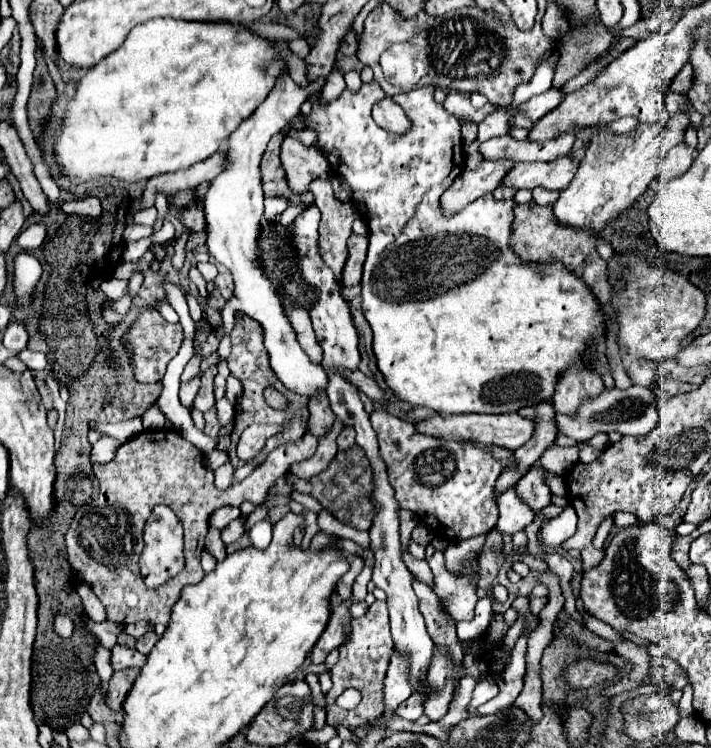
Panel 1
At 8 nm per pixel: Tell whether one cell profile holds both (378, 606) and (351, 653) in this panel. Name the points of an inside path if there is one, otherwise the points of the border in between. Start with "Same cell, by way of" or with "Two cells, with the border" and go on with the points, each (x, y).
Same cell, by way of (371, 627)

